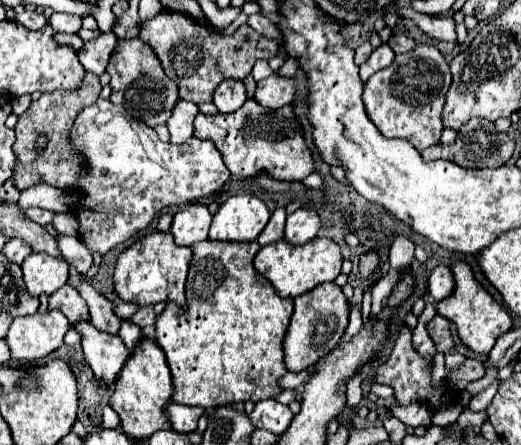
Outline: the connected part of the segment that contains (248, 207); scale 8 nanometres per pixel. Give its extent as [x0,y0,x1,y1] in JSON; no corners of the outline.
[209,195,271,241]

